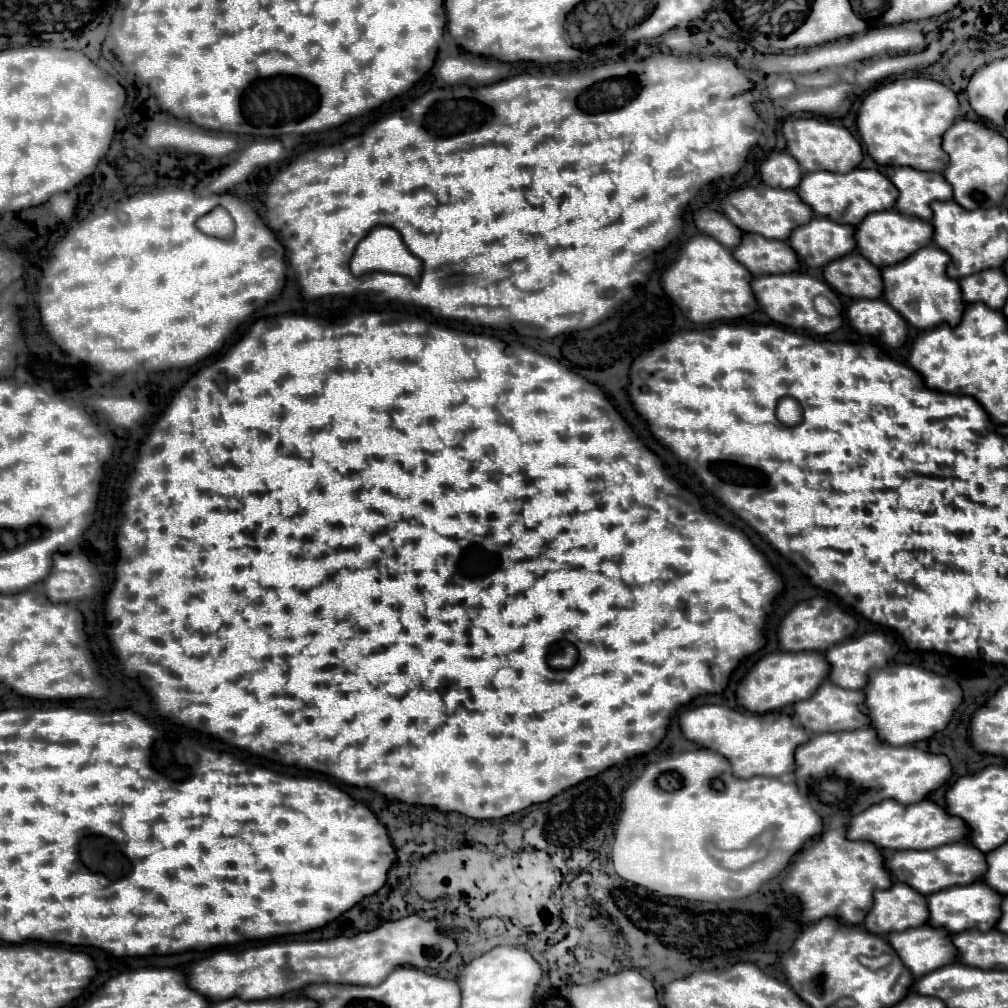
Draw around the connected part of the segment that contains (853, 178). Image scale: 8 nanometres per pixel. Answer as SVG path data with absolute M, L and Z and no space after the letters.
M854 169L850 173L814 171L802 179L798 195L814 209L816 215L856 227L868 213L892 209L898 199L898 189L884 173L876 169Z

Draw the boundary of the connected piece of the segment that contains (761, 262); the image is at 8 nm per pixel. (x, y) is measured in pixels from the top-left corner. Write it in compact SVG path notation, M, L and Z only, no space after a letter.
M744 233L742 243L732 251L736 261L740 261L752 275L768 273L790 273L798 271L798 255L788 241L766 239L762 235Z

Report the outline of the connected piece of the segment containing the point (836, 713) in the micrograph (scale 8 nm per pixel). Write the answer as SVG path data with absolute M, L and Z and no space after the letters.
M824 681L816 695L812 695L806 701L798 701L794 705L796 715L800 717L800 723L806 731L812 735L816 733L828 733L828 731L852 731L852 729L868 729L870 727L870 715L860 711L860 705L866 701L864 691L854 691L854 689L842 689L834 685L832 681Z

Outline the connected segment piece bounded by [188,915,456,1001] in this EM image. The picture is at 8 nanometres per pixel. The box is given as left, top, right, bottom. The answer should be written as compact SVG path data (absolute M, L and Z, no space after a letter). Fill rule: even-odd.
M410 915L398 921L384 921L372 931L362 931L352 937L334 937L326 941L290 941L290 943L270 943L256 949L246 949L242 953L228 953L220 951L210 959L202 959L194 963L188 973L192 973L192 989L200 989L204 997L210 1001L224 1001L224 999L274 999L284 997L288 993L296 993L306 985L322 985L322 983L350 983L350 985L380 985L394 967L410 965L416 969L438 969L444 965L450 955L456 951L456 939L448 933L438 929L434 919L422 919L418 915ZM284 969L292 969L294 977L286 977Z

